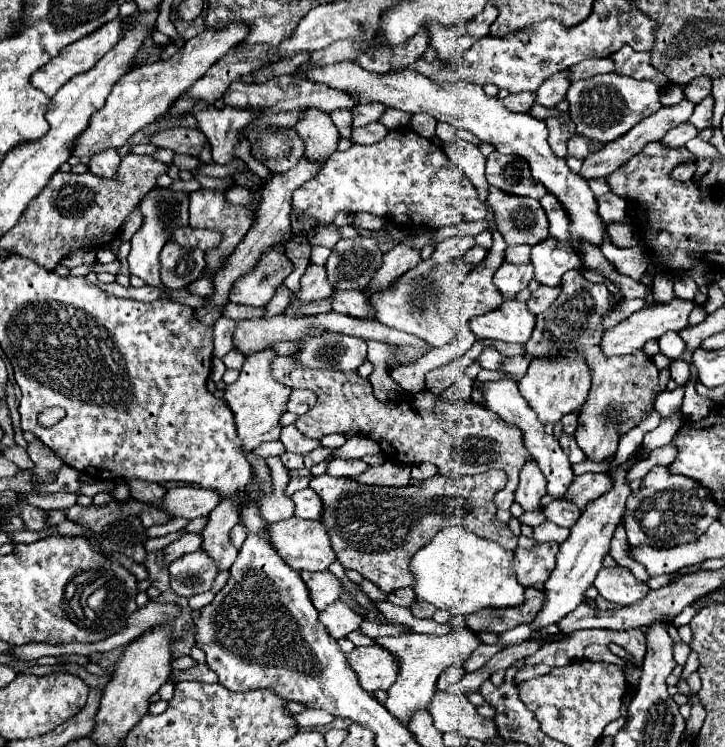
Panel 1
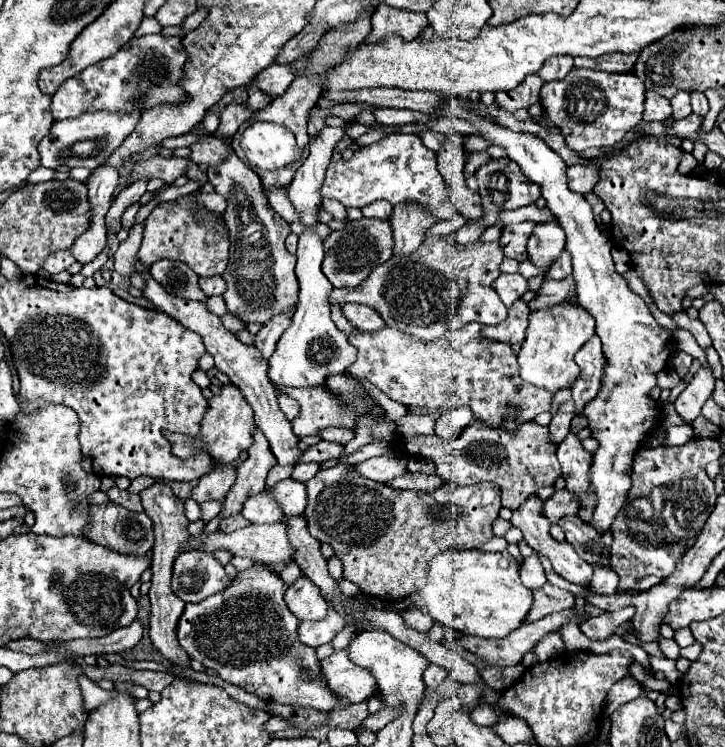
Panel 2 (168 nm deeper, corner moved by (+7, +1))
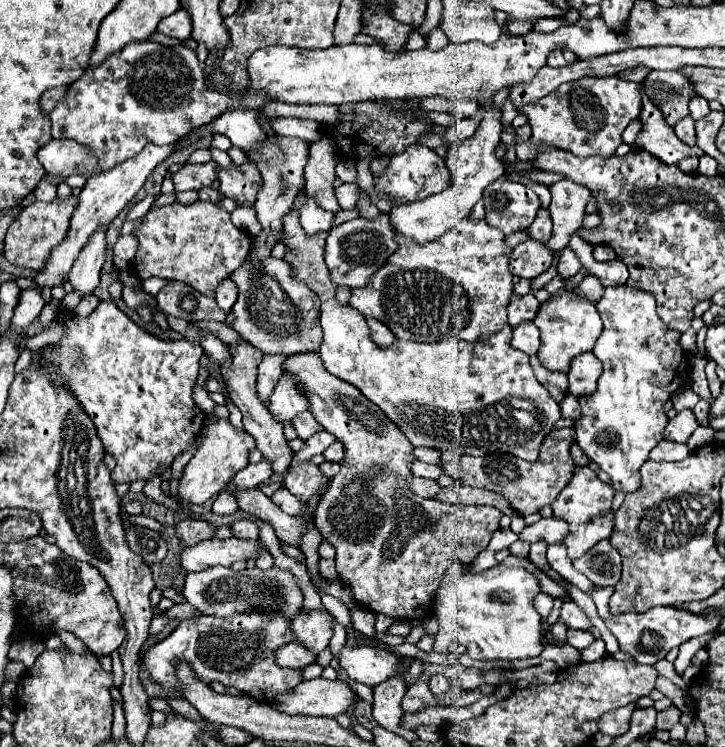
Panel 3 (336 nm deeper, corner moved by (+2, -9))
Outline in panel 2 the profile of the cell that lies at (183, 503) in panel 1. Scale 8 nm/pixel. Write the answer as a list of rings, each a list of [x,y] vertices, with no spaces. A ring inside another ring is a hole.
[[[221,464],[199,480],[199,484],[191,492],[191,498],[197,500],[199,504],[205,500],[225,498],[227,492],[231,490],[231,486],[235,484],[235,480],[237,480],[235,464]]]

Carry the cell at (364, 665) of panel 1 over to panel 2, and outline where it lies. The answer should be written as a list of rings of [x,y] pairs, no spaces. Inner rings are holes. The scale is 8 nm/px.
[[[347,650],[333,652],[329,658],[321,660],[319,666],[323,672],[323,680],[327,680],[327,688],[331,688],[331,692],[337,692],[343,704],[363,702],[377,692],[377,682],[371,672],[357,668],[349,660]]]

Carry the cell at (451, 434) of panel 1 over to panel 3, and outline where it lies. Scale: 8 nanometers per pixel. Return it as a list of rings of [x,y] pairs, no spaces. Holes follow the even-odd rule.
[[[562,428],[558,430],[558,434],[550,432],[544,438],[540,446],[540,456],[536,462],[526,462],[514,456],[512,464],[488,464],[488,460],[482,456],[464,454],[456,464],[440,462],[438,466],[444,470],[444,474],[452,476],[464,486],[480,486],[500,494],[502,498],[510,502],[512,510],[518,516],[528,516],[528,514],[540,512],[540,508],[544,508],[546,504],[552,504],[558,498],[558,494],[564,490],[564,486],[570,482],[574,460],[570,458],[568,450],[572,442],[574,442],[574,428]]]

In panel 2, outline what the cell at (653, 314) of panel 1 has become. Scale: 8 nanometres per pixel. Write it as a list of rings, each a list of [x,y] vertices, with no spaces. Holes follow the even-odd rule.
[[[593,336],[589,342],[585,342],[579,352],[575,354],[575,362],[579,366],[579,376],[575,384],[571,386],[573,390],[573,400],[577,406],[575,414],[583,412],[583,406],[595,398],[599,384],[601,384],[601,374],[603,374],[603,352],[599,344],[599,336]]]

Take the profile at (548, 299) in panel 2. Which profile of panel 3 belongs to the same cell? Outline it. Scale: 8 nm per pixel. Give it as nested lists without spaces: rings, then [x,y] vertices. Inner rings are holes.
[[[592,274],[584,276],[584,278],[580,280],[580,284],[576,286],[576,296],[586,298],[586,300],[590,300],[590,302],[598,302],[598,300],[602,298],[602,292],[604,292],[604,286],[602,286],[600,280],[598,280],[596,276],[592,276]]]

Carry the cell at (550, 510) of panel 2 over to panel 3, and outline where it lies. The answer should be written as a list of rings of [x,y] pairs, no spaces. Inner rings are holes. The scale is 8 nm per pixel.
[[[556,516],[540,518],[536,524],[526,526],[520,532],[520,538],[526,542],[546,542],[546,544],[558,544],[564,540],[564,534],[568,534],[568,522]]]

